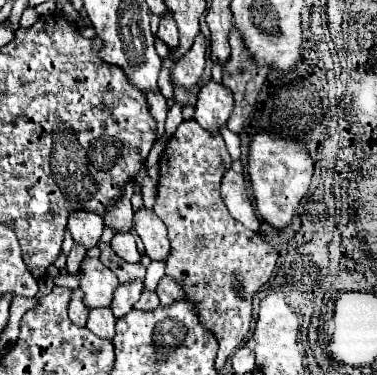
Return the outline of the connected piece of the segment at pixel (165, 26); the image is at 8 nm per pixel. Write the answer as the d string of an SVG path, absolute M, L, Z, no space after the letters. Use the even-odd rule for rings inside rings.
M161 17L157 37L169 47L169 57L173 57L173 51L179 47L179 37L177 37L177 25L171 17Z

